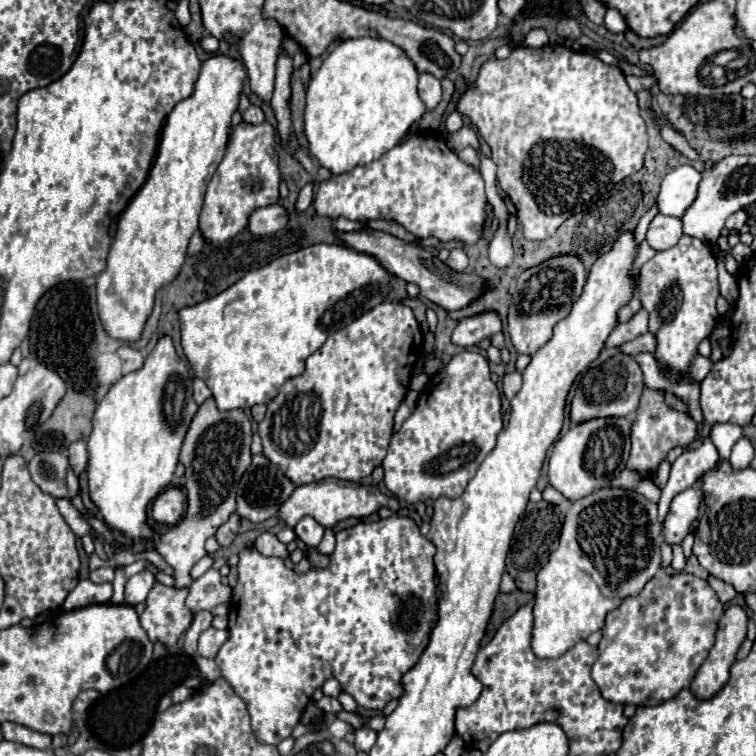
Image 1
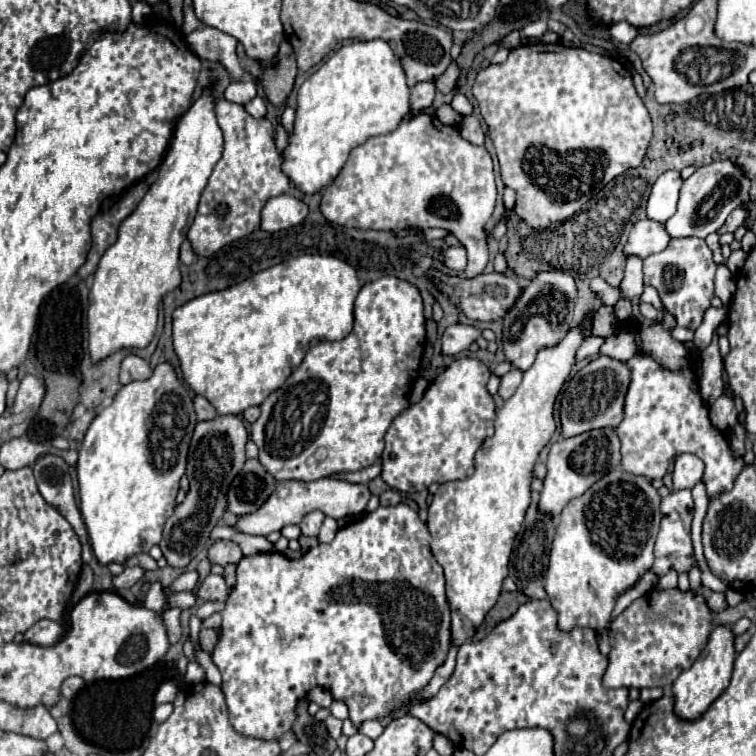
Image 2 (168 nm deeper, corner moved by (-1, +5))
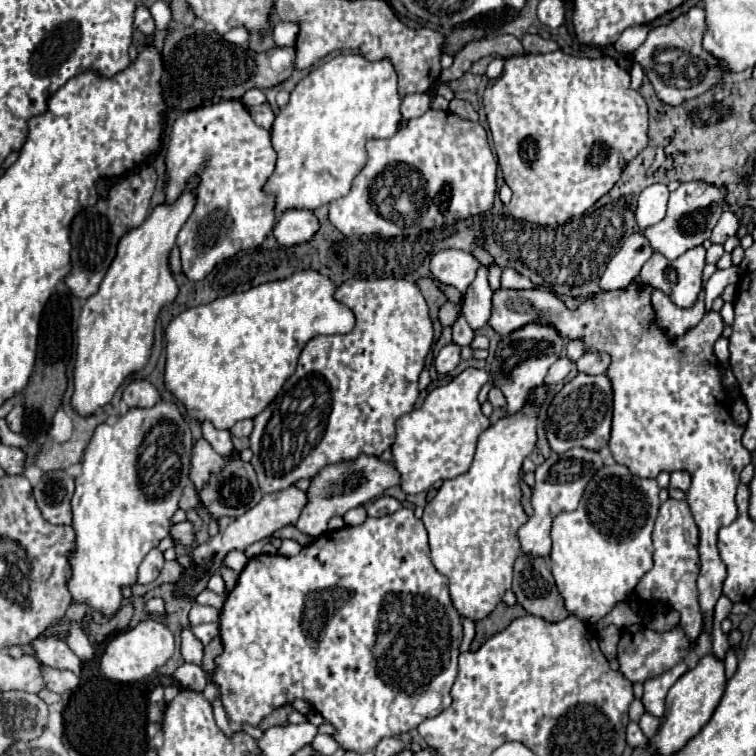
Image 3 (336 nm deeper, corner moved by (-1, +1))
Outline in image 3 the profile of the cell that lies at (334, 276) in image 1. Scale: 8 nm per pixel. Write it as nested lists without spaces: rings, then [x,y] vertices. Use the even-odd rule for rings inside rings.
[[[300,270],[300,272],[294,272],[292,276],[284,278],[284,280],[274,280],[274,282],[266,282],[266,284],[260,284],[260,286],[254,286],[246,292],[238,292],[238,294],[230,294],[230,296],[224,296],[224,298],[218,298],[214,302],[208,302],[208,304],[202,304],[202,306],[196,306],[196,308],[188,308],[184,310],[182,314],[178,314],[166,328],[166,388],[186,406],[186,412],[192,416],[192,418],[198,418],[200,422],[204,420],[210,420],[216,428],[226,428],[230,430],[238,420],[244,420],[244,418],[254,418],[258,416],[272,400],[274,396],[280,392],[282,384],[294,374],[294,368],[296,368],[296,362],[298,362],[298,356],[302,352],[302,348],[306,346],[308,340],[312,340],[314,336],[320,336],[320,334],[348,334],[352,332],[356,320],[354,320],[354,312],[338,302],[334,298],[334,292],[336,292],[336,284],[316,272],[316,270]]]

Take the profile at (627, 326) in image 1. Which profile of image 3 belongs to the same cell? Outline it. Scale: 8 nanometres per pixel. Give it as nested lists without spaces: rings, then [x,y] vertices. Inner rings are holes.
[[[562,356],[562,358],[558,358],[558,360],[550,366],[544,382],[548,384],[548,388],[552,388],[552,386],[558,384],[560,380],[564,380],[572,368],[574,368],[574,362],[572,362],[568,356]]]

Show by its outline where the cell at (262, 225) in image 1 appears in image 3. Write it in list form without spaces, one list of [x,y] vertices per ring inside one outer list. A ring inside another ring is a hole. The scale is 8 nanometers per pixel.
[[[292,208],[278,216],[272,234],[280,244],[300,244],[310,240],[310,236],[314,236],[316,230],[318,230],[318,220],[310,210]]]

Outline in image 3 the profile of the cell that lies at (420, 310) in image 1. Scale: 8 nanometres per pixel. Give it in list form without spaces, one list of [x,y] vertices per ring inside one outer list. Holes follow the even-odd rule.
[[[424,278],[424,280],[420,280],[418,286],[420,286],[420,292],[424,294],[424,298],[426,298],[426,302],[428,302],[430,318],[436,320],[436,318],[438,318],[438,308],[446,302],[446,296],[438,290],[438,286],[434,284],[432,278]]]

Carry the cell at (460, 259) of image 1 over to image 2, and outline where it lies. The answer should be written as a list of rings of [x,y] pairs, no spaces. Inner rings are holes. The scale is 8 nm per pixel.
[[[448,248],[444,252],[444,266],[454,272],[466,270],[466,250],[464,248]]]

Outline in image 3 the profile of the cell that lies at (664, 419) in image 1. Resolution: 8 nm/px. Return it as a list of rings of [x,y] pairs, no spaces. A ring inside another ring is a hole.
[[[634,280],[624,290],[600,292],[578,310],[568,310],[550,292],[498,288],[492,296],[488,324],[500,336],[530,324],[530,320],[554,324],[562,336],[582,338],[586,350],[608,352],[612,356],[606,374],[614,388],[610,438],[614,460],[640,478],[656,478],[660,472],[674,470],[688,470],[692,474],[688,504],[700,530],[700,610],[704,614],[704,630],[710,632],[712,610],[726,578],[726,566],[716,548],[716,532],[738,516],[734,496],[740,472],[750,462],[750,452],[742,444],[744,426],[734,424],[730,416],[730,396],[720,384],[718,360],[712,352],[714,342],[724,330],[720,314],[708,312],[698,326],[672,342],[656,326],[650,292],[650,286],[640,286]]]

